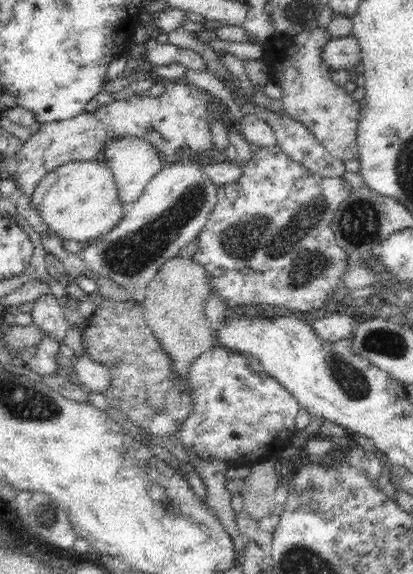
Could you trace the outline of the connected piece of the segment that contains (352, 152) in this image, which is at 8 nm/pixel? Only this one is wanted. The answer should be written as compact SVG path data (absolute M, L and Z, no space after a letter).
M316 27L313 31L306 31L298 34L292 45L287 49L285 56L282 59L274 60L271 64L270 71L273 73L271 78L278 80L282 90L282 103L285 114L291 116L294 120L301 122L310 133L314 135L314 139L320 143L324 149L333 158L339 159L342 162L349 160L357 160L358 149L357 144L357 126L360 116L360 101L356 101L352 97L352 92L344 91L343 87L338 86L331 79L331 69L320 58L320 53L325 42L331 38L327 29Z

